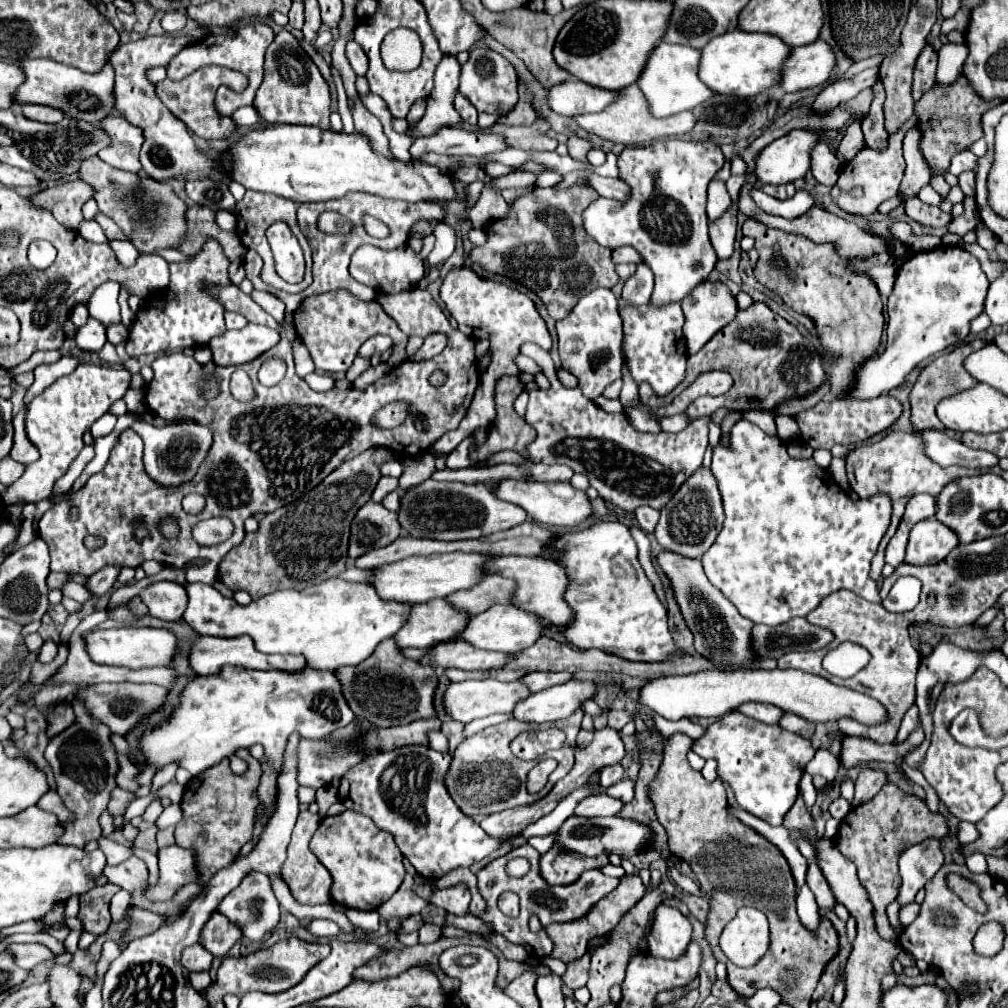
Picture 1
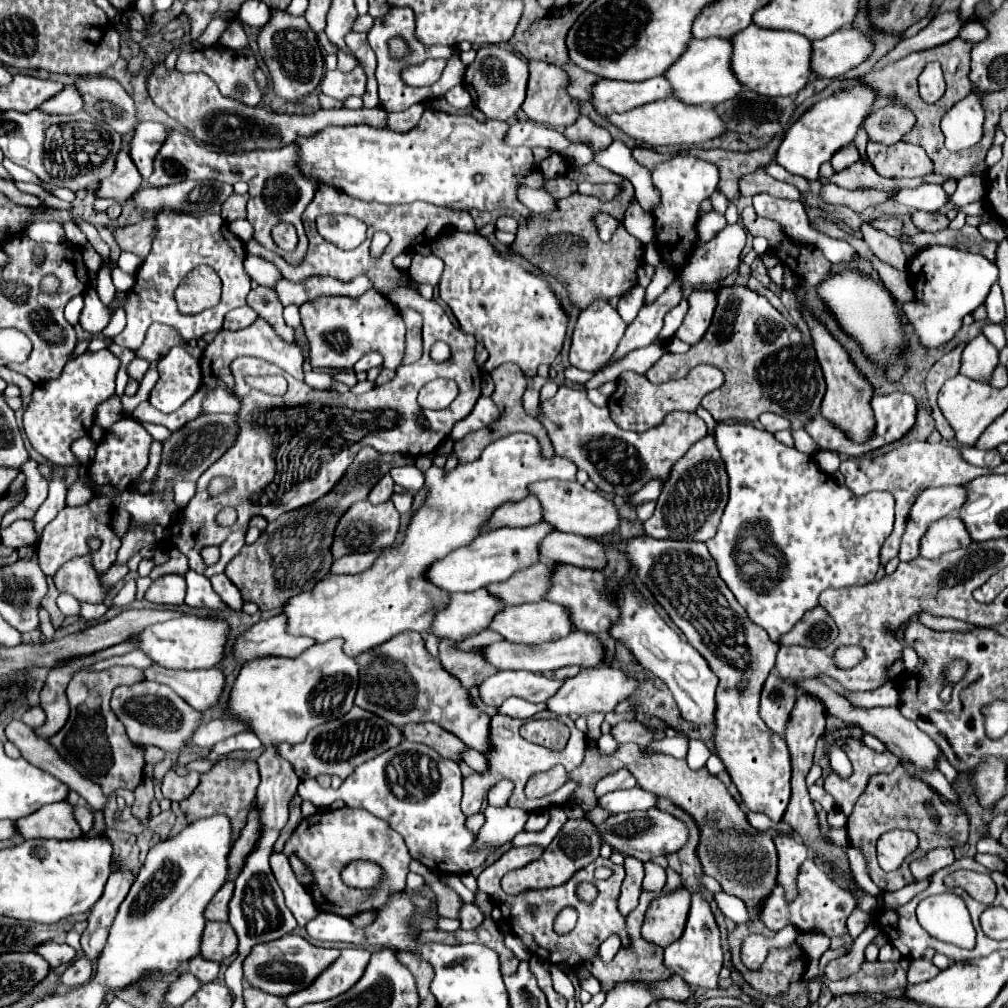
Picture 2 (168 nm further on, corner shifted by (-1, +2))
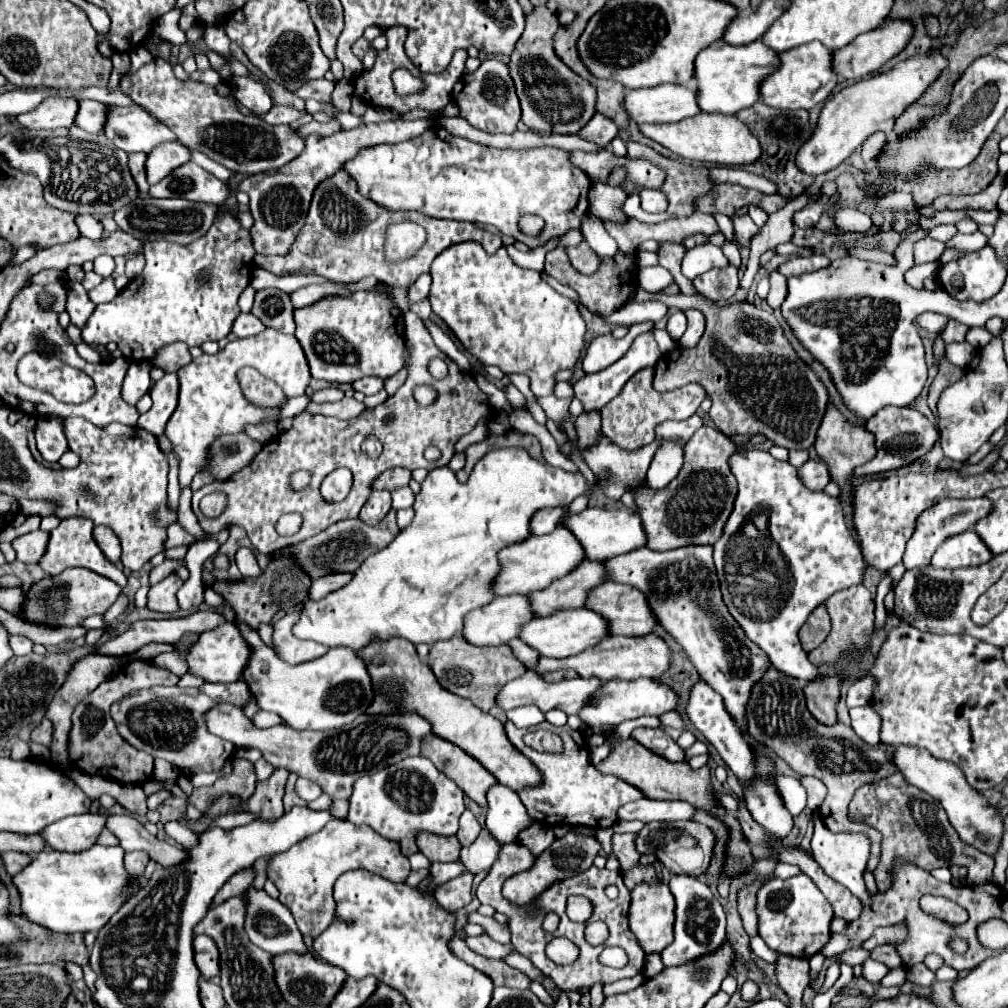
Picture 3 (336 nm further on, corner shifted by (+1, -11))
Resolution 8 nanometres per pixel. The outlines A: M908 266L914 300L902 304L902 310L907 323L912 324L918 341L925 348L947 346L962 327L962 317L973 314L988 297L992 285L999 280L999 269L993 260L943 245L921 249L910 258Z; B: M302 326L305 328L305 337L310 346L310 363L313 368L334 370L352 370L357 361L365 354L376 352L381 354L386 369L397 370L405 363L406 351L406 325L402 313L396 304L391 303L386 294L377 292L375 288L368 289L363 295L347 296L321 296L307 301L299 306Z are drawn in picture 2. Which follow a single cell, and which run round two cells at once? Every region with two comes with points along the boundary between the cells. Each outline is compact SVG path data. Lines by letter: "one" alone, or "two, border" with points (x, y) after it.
A: one
B: one

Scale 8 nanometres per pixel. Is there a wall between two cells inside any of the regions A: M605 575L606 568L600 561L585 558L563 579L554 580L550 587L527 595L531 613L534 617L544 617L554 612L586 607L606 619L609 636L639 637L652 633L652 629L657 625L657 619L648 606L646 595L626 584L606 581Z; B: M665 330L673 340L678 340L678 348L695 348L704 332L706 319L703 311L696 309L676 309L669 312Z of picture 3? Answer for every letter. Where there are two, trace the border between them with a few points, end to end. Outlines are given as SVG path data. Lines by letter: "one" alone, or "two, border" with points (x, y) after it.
A: two, border (605, 580), (594, 586), (587, 593), (584, 606)
B: two, border (685, 310), (687, 323), (679, 340)

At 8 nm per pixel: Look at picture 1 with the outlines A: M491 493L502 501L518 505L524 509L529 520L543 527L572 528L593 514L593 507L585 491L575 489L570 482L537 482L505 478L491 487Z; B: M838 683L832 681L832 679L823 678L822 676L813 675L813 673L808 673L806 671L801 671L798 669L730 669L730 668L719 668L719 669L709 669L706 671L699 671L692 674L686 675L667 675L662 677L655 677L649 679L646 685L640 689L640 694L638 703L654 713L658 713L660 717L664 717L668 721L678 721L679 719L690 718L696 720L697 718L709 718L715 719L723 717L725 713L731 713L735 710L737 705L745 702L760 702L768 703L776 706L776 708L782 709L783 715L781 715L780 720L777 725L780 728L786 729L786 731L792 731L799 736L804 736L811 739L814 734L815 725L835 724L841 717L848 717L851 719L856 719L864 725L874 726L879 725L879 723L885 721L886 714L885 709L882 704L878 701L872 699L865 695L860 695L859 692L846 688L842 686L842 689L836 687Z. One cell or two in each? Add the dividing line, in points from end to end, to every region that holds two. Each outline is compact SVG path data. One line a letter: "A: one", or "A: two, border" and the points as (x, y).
A: one
B: two, border (783, 712), (792, 712), (815, 724)

